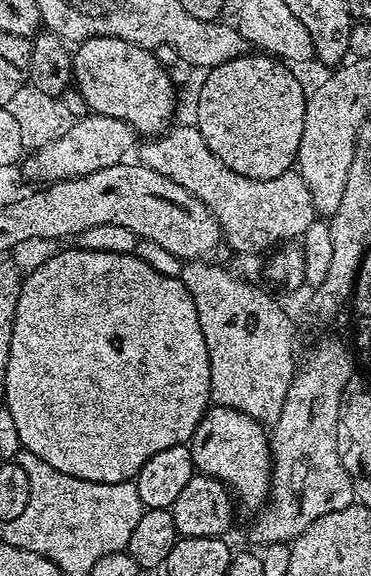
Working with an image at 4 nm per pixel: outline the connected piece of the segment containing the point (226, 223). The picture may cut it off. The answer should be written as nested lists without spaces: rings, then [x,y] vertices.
[[[193,124],[186,125],[183,129],[173,129],[165,135],[147,140],[150,142],[143,147],[141,160],[148,167],[152,167],[152,171],[168,175],[172,183],[180,183],[184,191],[200,199],[200,203],[204,203],[204,207],[208,207],[208,211],[212,211],[212,215],[220,223],[223,238],[233,252],[235,249],[238,253],[258,253],[261,249],[269,250],[271,247],[293,242],[301,238],[302,233],[308,231],[308,227],[316,220],[312,195],[301,173],[291,171],[284,175],[276,175],[276,179],[248,179],[248,175],[240,175],[232,171],[232,167],[224,167],[224,163],[216,159],[216,155],[208,147],[208,143],[204,143],[200,131]]]

